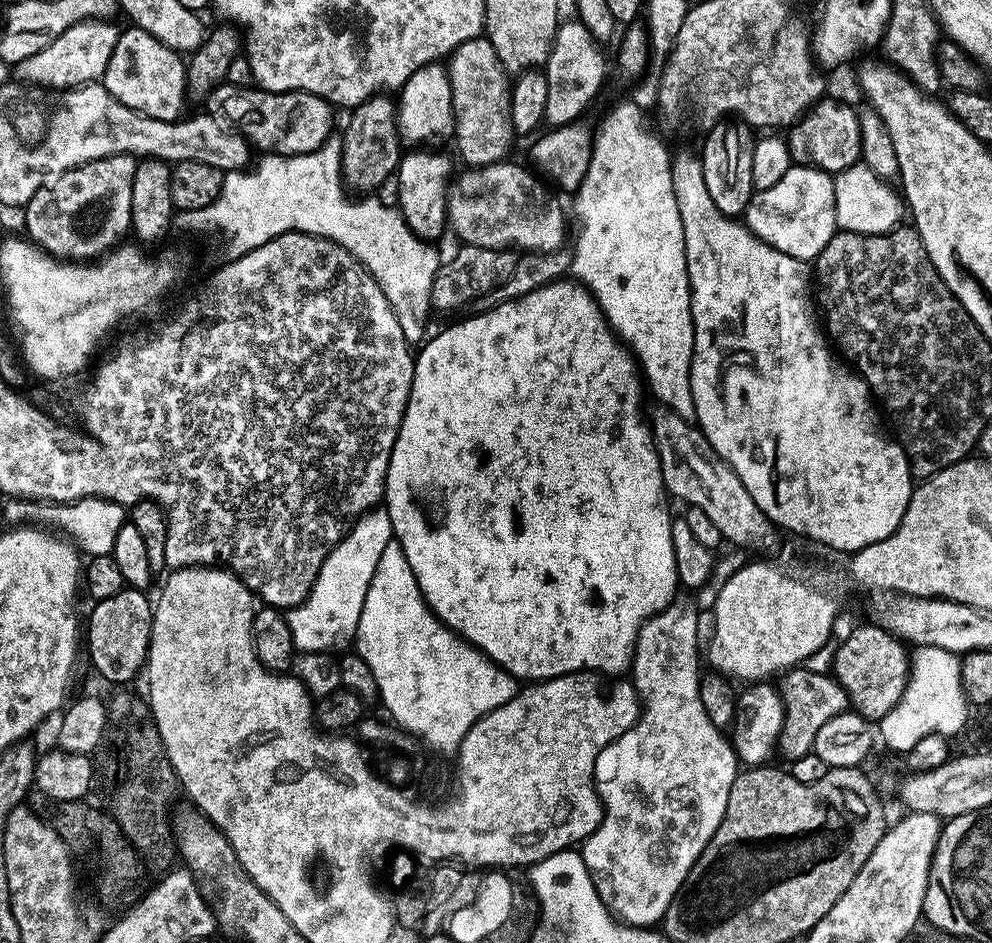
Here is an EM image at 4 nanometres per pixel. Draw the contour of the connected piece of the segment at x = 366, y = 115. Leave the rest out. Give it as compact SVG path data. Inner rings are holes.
M377 94L357 104L351 109L349 116L352 117L344 128L344 136L339 137L340 178L343 187L349 193L375 193L372 191L382 187L387 180L391 181L397 168L400 167L402 141L396 127L397 105L393 101L391 104L388 99L387 95Z

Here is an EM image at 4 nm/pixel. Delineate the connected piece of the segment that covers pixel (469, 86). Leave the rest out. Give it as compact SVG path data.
M481 34L459 44L447 57L446 71L452 91L452 117L456 123L454 145L461 158L476 170L503 161L509 155L508 147L514 136L510 127L510 84L504 81L506 73L487 35Z

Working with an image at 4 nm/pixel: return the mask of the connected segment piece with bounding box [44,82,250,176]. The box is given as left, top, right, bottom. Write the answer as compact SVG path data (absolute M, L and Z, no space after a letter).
M100 82L65 91L61 106L63 111L56 116L51 136L48 136L48 152L44 152L44 156L48 156L48 172L57 172L59 176L80 164L125 154L169 162L206 162L206 166L220 168L226 174L247 169L244 167L248 164L248 140L235 128L225 126L219 115L203 114L175 122L155 120L118 102Z

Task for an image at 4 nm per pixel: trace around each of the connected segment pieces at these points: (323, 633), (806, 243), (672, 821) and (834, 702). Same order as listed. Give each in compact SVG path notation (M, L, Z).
M370 511L353 524L351 532L321 566L311 595L287 613L290 632L300 652L328 654L333 651L331 648L344 650L355 641L356 627L378 558L382 558L382 550L386 550L393 538L387 511Z
M793 166L782 174L782 182L770 190L756 192L746 209L747 227L752 235L795 260L815 261L826 242L838 231L836 223L836 182L822 168Z
M673 602L657 616L652 616L644 623L638 634L636 653L632 656L630 679L638 693L642 707L639 716L636 717L635 724L631 728L627 728L614 743L606 746L598 754L594 783L596 793L600 796L600 804L604 807L604 817L582 844L584 864L592 874L592 881L604 905L624 923L637 926L656 926L659 925L656 924L659 920L661 923L667 917L668 910L673 907L676 897L680 895L680 888L686 882L694 862L710 842L714 830L718 830L718 826L726 814L726 798L730 798L730 786L734 786L738 775L736 751L732 748L729 737L721 729L714 727L702 706L702 698L700 697L702 665L700 665L699 658L696 657L696 635L700 632L700 624L696 621L697 609L691 603L688 603L689 605L680 603Z
M793 666L783 673L784 676L778 683L780 701L784 703L784 721L778 741L778 752L788 760L800 760L804 755L809 755L814 746L814 738L818 730L830 722L830 718L845 711L846 697L840 690L839 684L831 675L823 676L820 672L811 672L808 666Z

